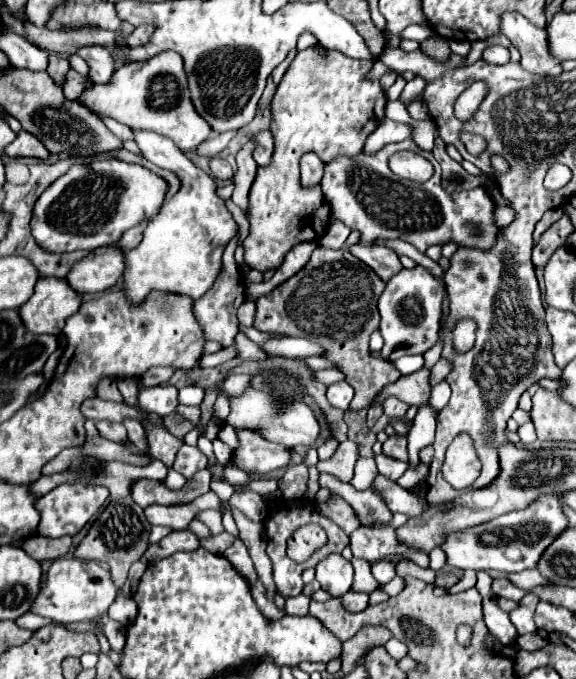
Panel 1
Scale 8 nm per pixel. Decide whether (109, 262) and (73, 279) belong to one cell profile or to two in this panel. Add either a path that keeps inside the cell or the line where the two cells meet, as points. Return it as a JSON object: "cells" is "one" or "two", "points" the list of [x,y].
{"cells":"one","points":[[91,266]]}

